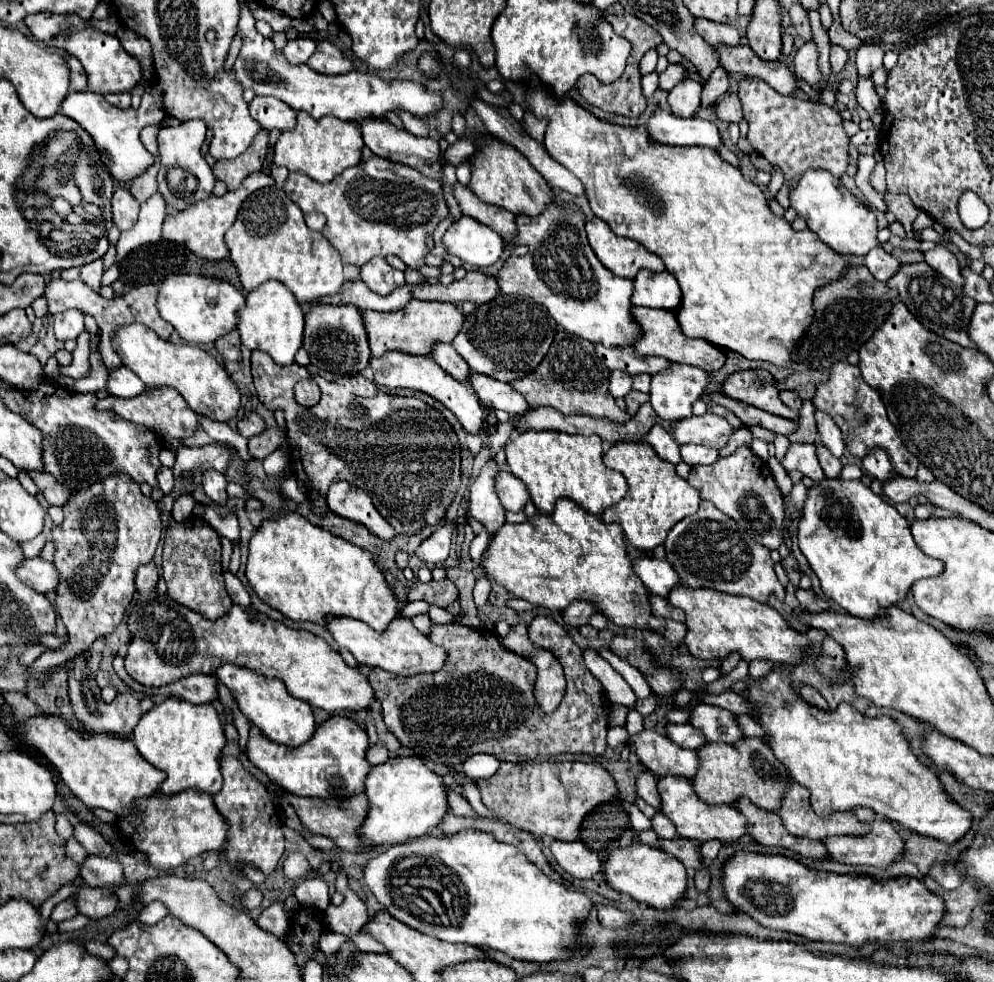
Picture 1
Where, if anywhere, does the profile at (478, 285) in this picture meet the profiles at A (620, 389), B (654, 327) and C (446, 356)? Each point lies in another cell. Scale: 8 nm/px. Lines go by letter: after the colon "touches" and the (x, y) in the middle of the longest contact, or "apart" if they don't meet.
A: apart
B: apart
C: apart

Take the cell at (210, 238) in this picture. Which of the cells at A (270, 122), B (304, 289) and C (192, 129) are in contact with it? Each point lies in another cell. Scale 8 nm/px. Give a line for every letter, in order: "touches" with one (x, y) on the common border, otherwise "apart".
A: apart
B: touches (236, 216)
C: touches (190, 204)

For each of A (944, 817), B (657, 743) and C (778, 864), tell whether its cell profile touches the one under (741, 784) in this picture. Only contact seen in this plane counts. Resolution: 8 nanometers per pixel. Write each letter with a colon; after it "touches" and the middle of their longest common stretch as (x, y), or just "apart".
A: touches (778, 759)
B: touches (699, 763)
C: apart

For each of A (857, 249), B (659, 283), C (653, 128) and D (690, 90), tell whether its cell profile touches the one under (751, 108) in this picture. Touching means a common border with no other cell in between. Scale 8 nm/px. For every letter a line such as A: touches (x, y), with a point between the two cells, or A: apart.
A: touches (815, 169)
B: apart
C: apart
D: apart

